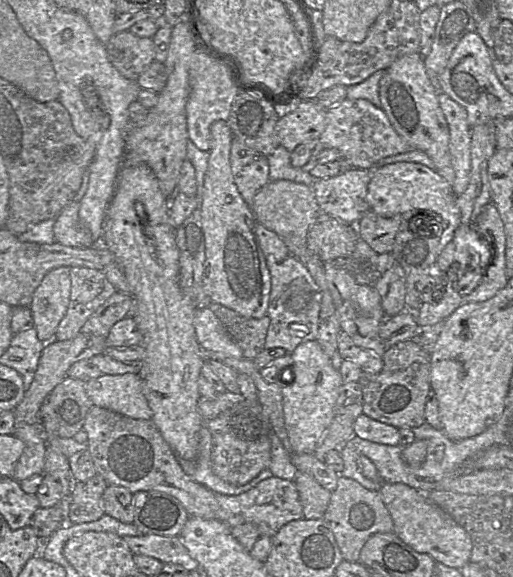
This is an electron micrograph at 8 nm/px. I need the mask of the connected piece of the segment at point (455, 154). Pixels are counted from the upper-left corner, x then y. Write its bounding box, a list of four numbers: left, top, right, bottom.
[438,92,472,195]

